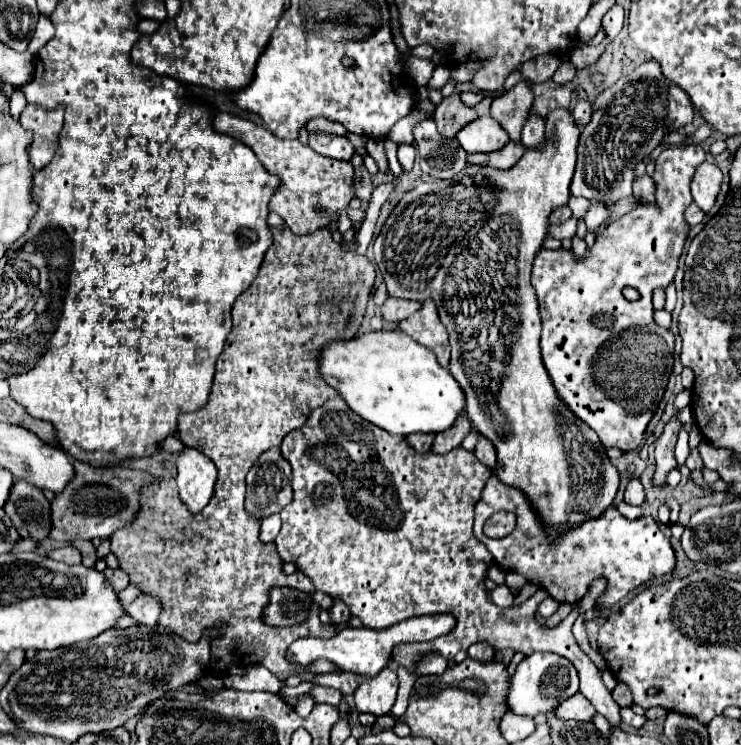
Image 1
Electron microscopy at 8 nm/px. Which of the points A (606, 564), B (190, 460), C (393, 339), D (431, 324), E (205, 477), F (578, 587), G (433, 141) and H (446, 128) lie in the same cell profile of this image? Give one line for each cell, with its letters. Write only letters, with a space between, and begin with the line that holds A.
A F
B E
C
D
G
H

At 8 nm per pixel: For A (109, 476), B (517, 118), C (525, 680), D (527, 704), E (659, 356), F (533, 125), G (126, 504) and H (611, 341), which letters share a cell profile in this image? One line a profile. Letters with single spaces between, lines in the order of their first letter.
A G
B
C D
E H
F

